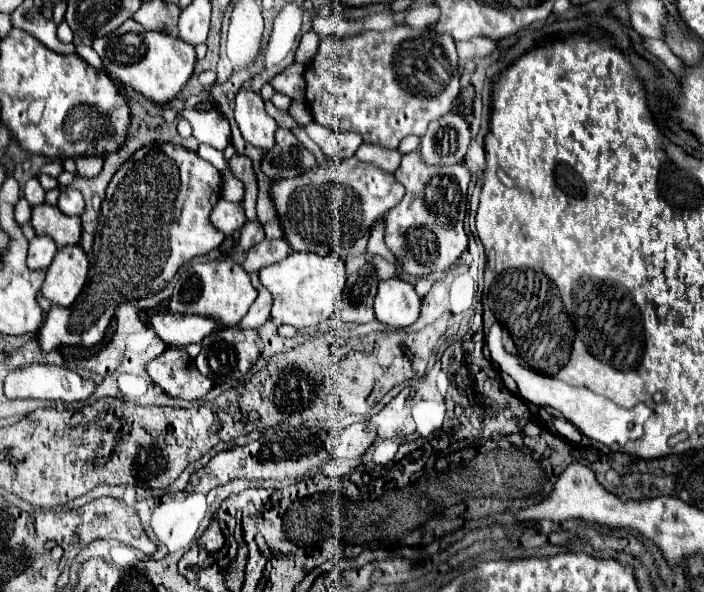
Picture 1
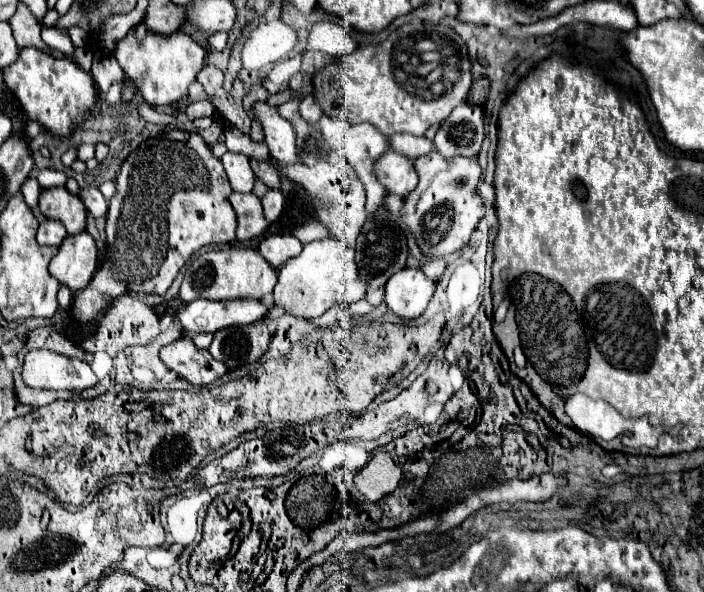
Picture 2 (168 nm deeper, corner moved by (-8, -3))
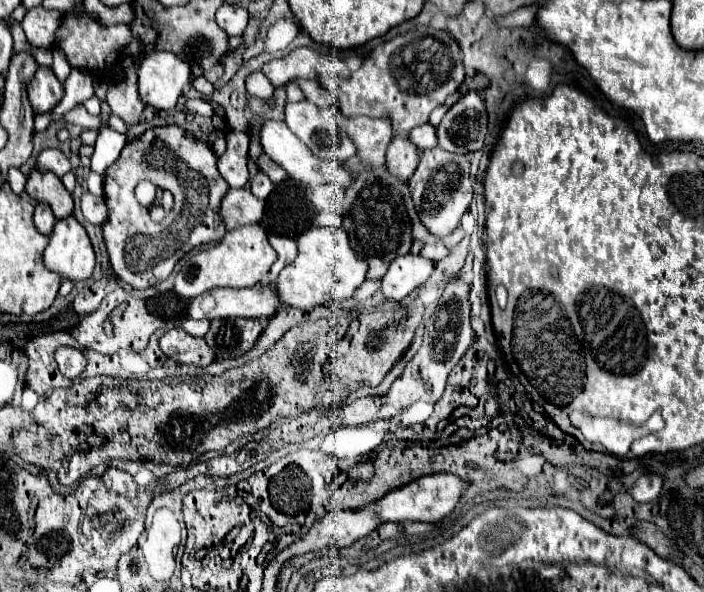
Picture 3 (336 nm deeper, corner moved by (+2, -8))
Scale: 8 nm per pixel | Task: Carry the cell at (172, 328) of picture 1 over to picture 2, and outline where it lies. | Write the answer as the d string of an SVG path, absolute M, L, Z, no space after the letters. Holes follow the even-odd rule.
M204 300L190 302L180 312L180 324L186 332L218 332L228 326L252 324L268 314L262 300Z

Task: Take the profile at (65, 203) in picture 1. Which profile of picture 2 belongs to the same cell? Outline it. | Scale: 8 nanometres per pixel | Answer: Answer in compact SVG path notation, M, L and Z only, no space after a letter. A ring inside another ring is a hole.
M90 186L90 188L80 190L80 198L84 200L84 204L86 204L88 212L90 212L94 218L100 218L100 216L104 216L104 214L106 214L108 202L106 202L106 198L102 196L102 192L100 192L98 188Z

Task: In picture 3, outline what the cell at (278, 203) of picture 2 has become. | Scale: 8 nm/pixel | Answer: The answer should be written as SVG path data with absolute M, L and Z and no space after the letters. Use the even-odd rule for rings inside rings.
M258 173L258 175L252 179L252 183L250 183L252 195L256 195L256 197L262 199L262 201L270 195L272 189L274 189L274 185L272 185L272 181L270 181L264 173Z

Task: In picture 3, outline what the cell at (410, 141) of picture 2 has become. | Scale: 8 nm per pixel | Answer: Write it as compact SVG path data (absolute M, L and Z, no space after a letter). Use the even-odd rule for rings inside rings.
M426 123L426 125L418 127L418 129L412 129L410 135L408 135L408 139L410 139L420 151L432 149L432 147L436 145L436 129L434 129L430 123Z

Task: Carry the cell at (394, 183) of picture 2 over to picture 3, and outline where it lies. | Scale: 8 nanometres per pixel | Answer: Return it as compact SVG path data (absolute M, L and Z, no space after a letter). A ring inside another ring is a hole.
M394 135L390 149L386 153L386 169L392 177L400 181L408 181L418 165L418 149L410 145L408 137Z

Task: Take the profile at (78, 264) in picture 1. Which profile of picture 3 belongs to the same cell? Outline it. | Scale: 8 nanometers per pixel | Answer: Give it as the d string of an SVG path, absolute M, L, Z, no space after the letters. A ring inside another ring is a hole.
M74 217L56 221L54 233L44 251L44 265L72 283L84 281L92 275L94 249L84 227Z

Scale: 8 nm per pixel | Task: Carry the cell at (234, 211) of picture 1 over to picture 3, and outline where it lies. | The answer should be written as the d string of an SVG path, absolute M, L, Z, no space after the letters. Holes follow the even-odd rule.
M242 187L242 189L230 189L226 193L226 201L222 199L220 215L224 219L226 231L232 231L242 225L260 223L262 211L264 203L258 201L246 187Z

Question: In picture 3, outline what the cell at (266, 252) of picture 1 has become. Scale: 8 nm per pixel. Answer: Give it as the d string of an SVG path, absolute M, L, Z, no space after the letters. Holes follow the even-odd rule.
M270 237L270 245L272 245L272 249L278 253L278 259L276 259L276 263L272 265L272 269L270 269L270 277L272 277L272 281L278 277L278 273L286 267L286 265L290 265L292 261L294 261L294 257L296 257L296 241L294 239L290 239L290 237Z

